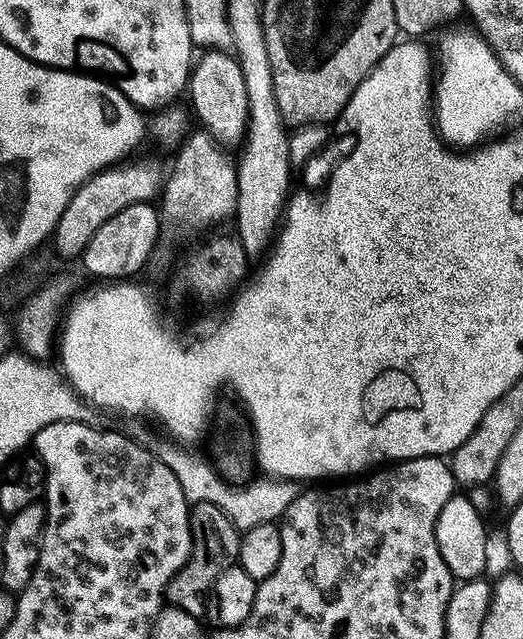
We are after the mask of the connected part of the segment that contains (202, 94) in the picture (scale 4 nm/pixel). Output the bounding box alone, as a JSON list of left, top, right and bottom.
[187,50,248,148]

